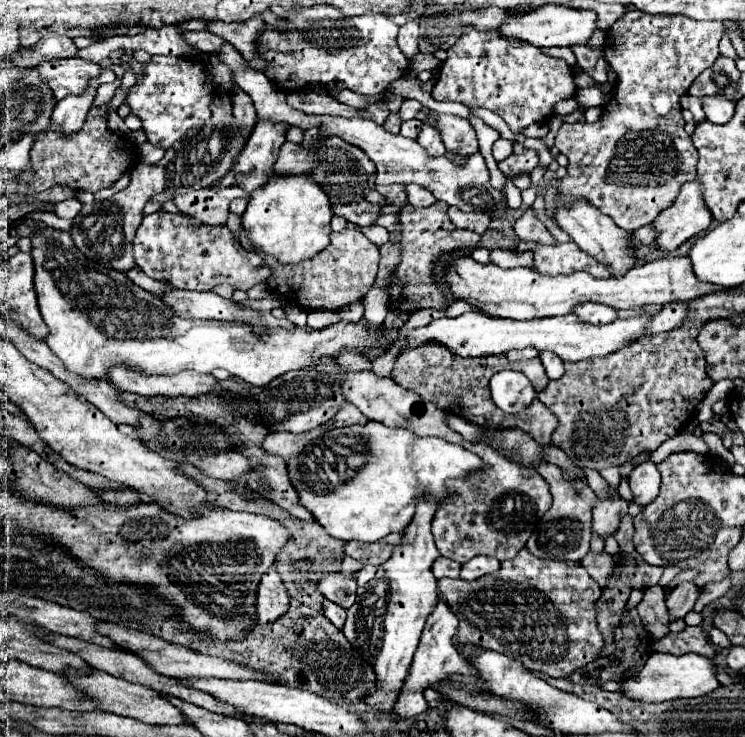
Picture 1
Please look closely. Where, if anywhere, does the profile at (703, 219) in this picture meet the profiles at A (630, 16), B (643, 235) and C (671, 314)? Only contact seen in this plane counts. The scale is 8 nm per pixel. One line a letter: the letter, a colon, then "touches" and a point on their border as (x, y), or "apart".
A: touches (674, 200)
B: touches (655, 233)
C: apart

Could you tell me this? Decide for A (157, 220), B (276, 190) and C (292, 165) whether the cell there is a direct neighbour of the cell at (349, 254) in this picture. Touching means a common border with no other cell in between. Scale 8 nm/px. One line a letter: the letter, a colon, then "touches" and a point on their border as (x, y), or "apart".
A: touches (269, 268)
B: touches (301, 261)
C: apart

